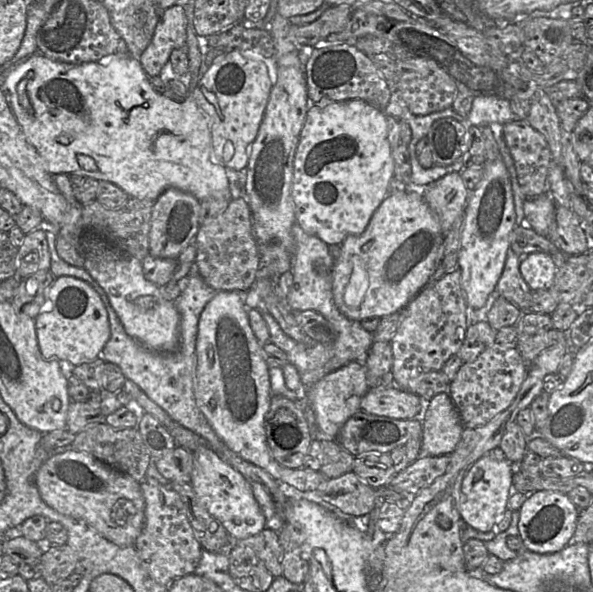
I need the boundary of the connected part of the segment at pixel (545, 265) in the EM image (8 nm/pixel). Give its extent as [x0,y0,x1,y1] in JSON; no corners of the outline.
[520,252,558,291]

